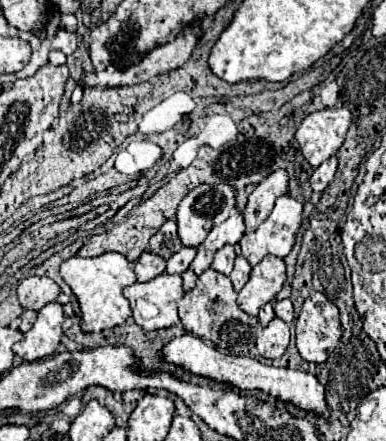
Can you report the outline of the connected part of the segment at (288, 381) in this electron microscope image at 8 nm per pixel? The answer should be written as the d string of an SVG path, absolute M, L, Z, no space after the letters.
M184 334L180 338L172 338L162 348L160 356L164 362L174 364L174 366L182 366L184 370L188 370L194 376L204 376L204 378L210 378L214 382L224 382L224 384L236 386L240 390L260 390L264 394L270 394L276 400L290 402L304 412L314 412L326 420L330 418L330 406L326 404L324 386L310 372L266 366L266 364L260 364L258 360L246 358L246 356L226 356L226 354L218 352L216 348L208 346L204 340L200 340L194 334Z

